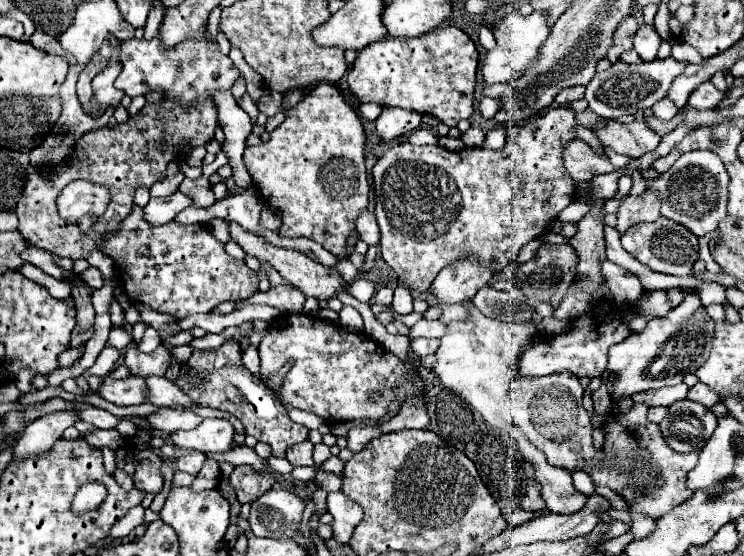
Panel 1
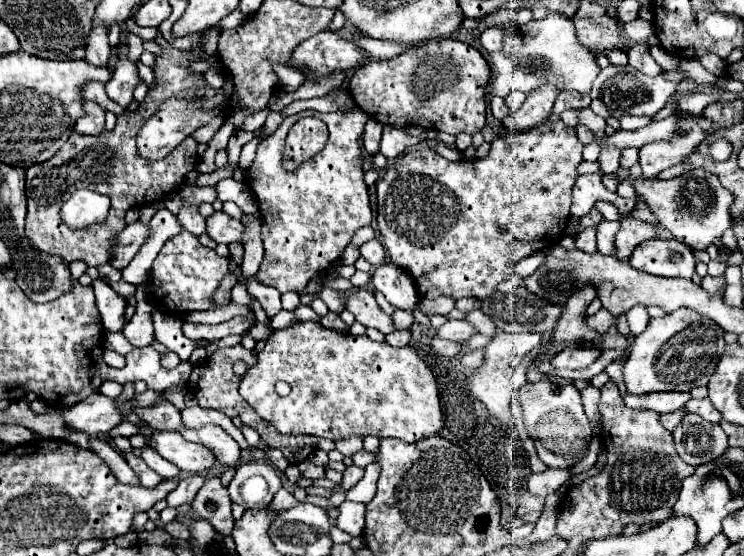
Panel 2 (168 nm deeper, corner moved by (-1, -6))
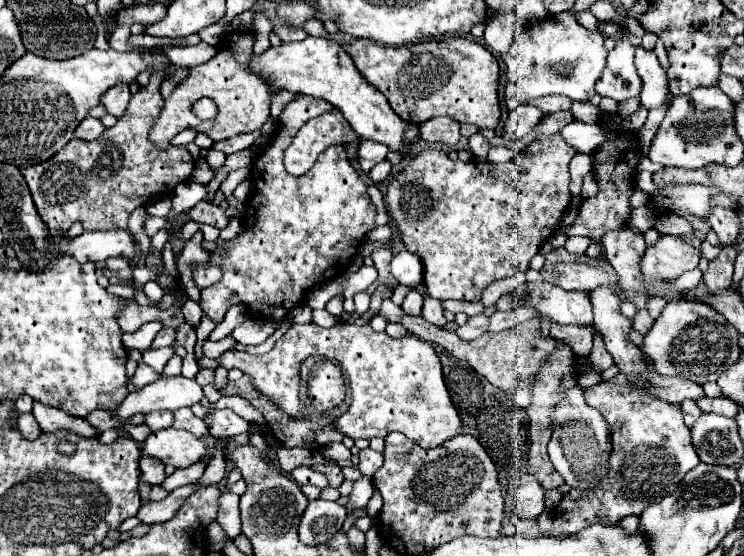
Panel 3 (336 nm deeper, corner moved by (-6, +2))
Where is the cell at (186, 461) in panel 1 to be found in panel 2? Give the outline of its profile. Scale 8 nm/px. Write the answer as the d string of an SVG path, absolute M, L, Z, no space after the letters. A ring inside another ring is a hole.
M189 476L189 478L181 480L179 486L167 496L167 504L171 508L179 508L181 504L191 504L193 496L199 492L199 488L201 488L203 482L205 480L201 476Z

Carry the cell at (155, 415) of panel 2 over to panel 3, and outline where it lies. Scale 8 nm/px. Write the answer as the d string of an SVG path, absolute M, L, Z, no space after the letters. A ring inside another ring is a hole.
M178 408L178 410L174 410L172 414L174 414L174 428L188 430L188 432L192 432L194 436L204 436L204 434L208 434L208 432L206 432L206 424L204 424L200 418L196 418L190 408Z

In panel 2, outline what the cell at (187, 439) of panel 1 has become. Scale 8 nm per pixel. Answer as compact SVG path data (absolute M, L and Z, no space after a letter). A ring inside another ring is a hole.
M155 430L147 446L153 448L165 460L173 462L179 470L189 474L199 474L203 470L209 470L215 462L215 456L209 448L185 440L179 432Z

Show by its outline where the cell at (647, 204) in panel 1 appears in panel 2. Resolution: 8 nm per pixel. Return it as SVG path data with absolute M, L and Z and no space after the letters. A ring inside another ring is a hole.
M623 220L615 236L615 258L629 260L633 248L649 238L655 238L655 226L641 220Z

